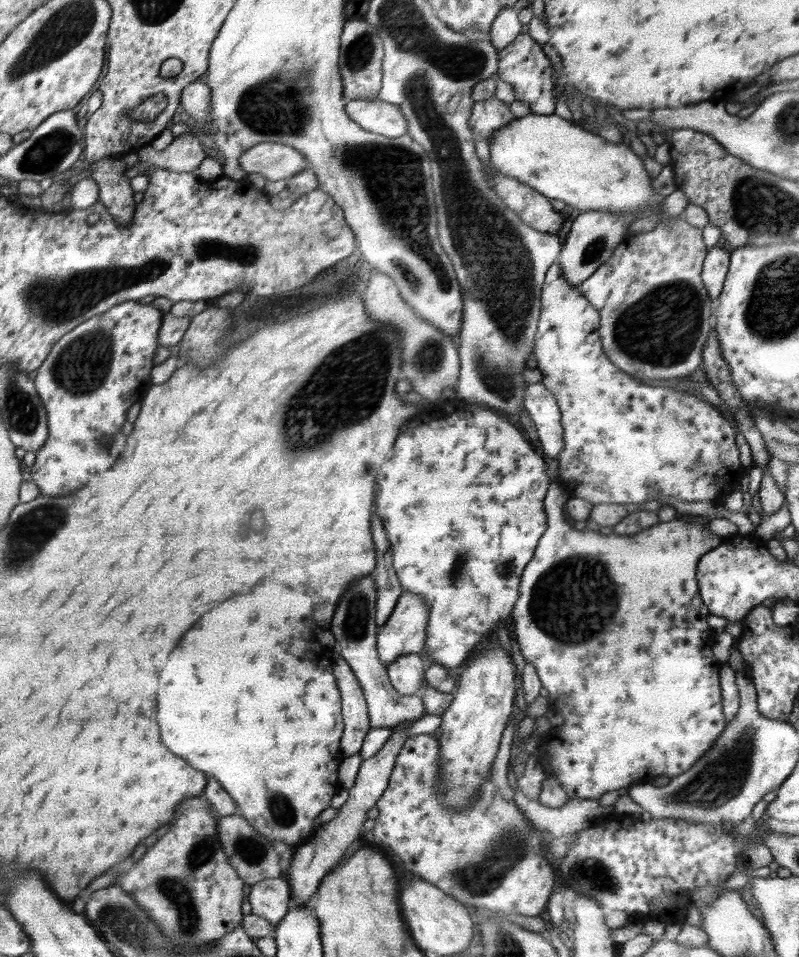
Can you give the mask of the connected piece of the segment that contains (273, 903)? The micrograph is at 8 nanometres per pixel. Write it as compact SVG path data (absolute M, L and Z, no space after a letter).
M268 878L251 886L248 901L252 913L268 920L272 926L278 925L292 905L292 893L286 878Z

